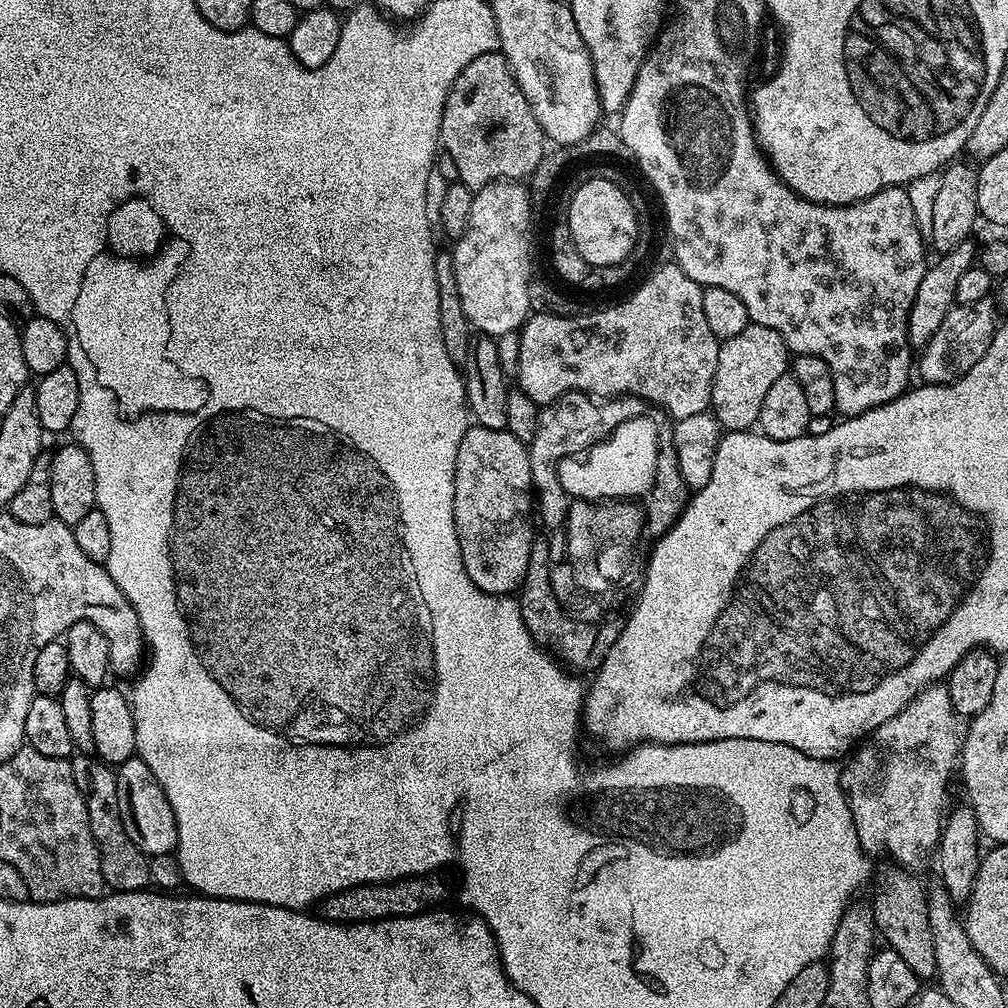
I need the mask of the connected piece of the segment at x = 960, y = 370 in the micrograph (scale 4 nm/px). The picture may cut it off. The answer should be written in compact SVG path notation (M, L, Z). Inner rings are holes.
M991 295L978 302L956 304L918 356L918 376L925 384L952 384L962 378L986 354L998 327L998 309Z

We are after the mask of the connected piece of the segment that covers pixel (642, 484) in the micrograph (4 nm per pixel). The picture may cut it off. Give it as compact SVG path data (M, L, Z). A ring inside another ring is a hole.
M630 416L621 419L614 431L597 441L585 453L583 463L579 457L564 457L557 468L557 485L571 499L588 501L636 500L648 495L657 476L659 464L657 424L648 416Z

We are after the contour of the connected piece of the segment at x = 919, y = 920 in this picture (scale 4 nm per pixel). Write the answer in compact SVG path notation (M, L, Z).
M887 866L880 873L875 873L876 893L870 897L877 933L883 943L893 948L910 970L921 978L935 977L936 959L934 958L934 938L930 934L928 918L928 894L925 885L915 880L911 871L899 866Z

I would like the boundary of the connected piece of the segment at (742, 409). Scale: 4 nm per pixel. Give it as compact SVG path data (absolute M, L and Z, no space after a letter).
M749 323L742 334L723 341L718 350L718 370L714 370L710 411L721 429L749 431L757 423L765 395L778 378L789 371L790 353L782 334L770 326Z

